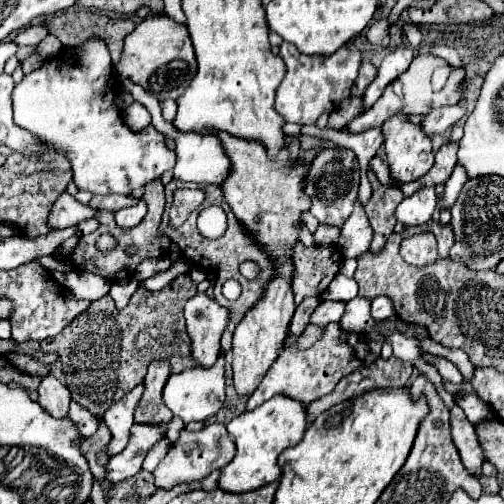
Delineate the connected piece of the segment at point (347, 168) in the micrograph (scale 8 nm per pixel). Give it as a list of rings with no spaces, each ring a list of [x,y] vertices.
[[[336,148],[336,150],[320,152],[312,160],[310,172],[306,176],[306,194],[312,196],[310,214],[316,216],[320,224],[342,228],[356,202],[358,184],[360,184],[360,166],[358,166],[356,154],[352,150]]]

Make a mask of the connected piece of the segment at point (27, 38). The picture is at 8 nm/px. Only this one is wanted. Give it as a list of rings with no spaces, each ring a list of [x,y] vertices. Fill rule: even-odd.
[[[36,24],[36,26],[28,26],[20,34],[16,34],[12,38],[12,42],[16,46],[36,46],[46,34],[48,34],[48,30],[44,26],[40,26],[40,24]]]

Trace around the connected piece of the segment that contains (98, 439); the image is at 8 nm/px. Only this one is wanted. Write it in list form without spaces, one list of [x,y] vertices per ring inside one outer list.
[[[96,416],[96,418],[98,418],[98,430],[90,438],[84,438],[80,442],[80,452],[86,458],[86,462],[90,464],[90,472],[100,480],[104,490],[108,490],[110,484],[106,484],[106,480],[104,480],[104,474],[106,474],[104,466],[108,464],[108,454],[104,452],[104,446],[110,440],[110,432],[108,432],[106,424],[102,422],[102,416]]]

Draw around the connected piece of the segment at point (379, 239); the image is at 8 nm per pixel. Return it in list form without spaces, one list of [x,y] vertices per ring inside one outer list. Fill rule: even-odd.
[[[368,170],[368,180],[372,184],[372,198],[368,200],[365,210],[372,232],[374,232],[370,250],[378,252],[382,250],[382,244],[386,244],[386,238],[394,230],[394,224],[396,224],[394,210],[402,202],[404,194],[400,188],[390,188],[390,186],[380,184],[372,170]]]

